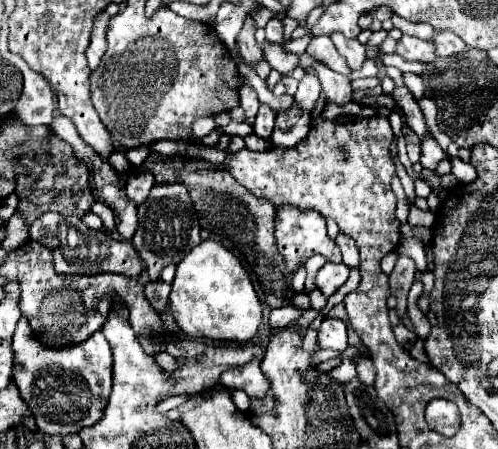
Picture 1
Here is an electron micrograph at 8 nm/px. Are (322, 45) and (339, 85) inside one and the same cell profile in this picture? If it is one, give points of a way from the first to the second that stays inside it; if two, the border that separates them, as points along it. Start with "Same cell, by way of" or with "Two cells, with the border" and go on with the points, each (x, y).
Two cells, with the border (314, 61), (325, 63), (329, 68), (331, 68), (331, 70), (347, 75)

